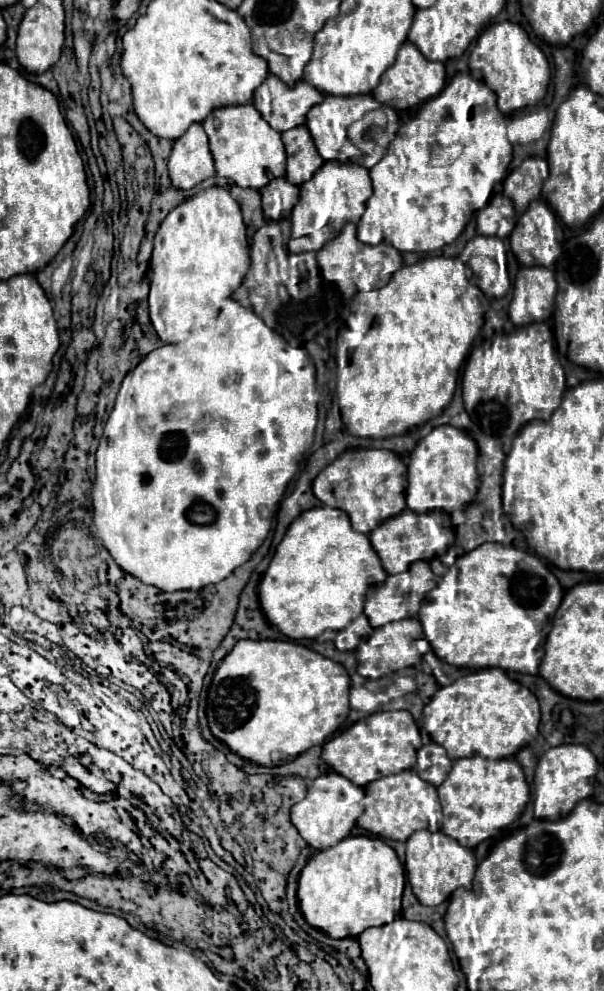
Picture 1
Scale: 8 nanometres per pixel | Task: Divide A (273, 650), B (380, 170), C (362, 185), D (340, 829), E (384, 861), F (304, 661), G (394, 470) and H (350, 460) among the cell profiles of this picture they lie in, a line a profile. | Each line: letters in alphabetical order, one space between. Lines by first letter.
A F
B
C
D
E
G H

